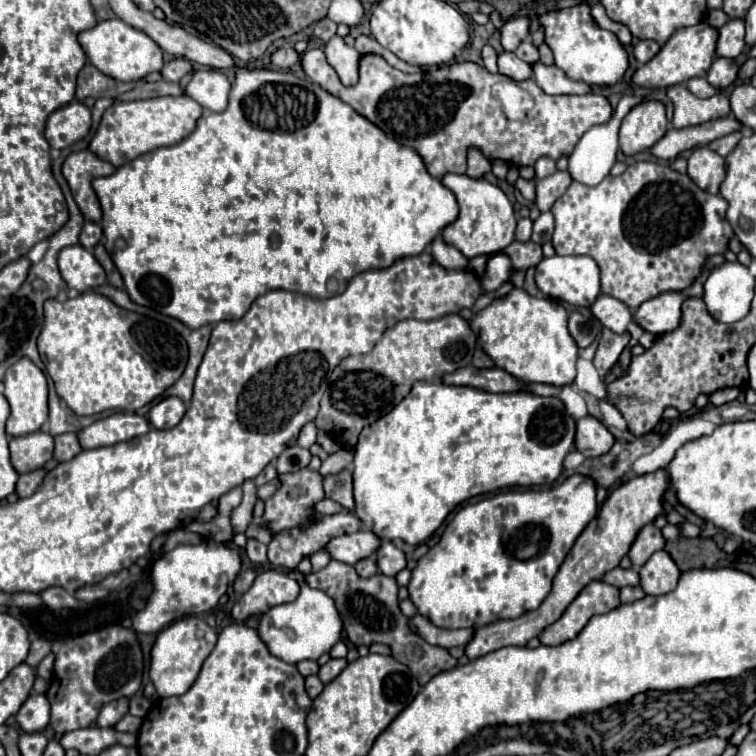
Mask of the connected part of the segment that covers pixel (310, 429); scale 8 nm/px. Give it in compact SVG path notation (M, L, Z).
M311 421L311 423L307 423L307 425L301 429L297 443L299 443L301 447L307 447L307 449L309 449L309 447L315 443L315 439L317 439L317 425Z

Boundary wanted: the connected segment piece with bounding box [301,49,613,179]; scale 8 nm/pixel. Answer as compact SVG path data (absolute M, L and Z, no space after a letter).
M321 49L305 51L305 55L301 57L301 65L311 81L319 83L325 91L329 91L331 95L337 95L341 101L351 105L359 115L367 117L371 123L381 127L391 139L395 139L401 145L417 149L417 153L421 153L429 173L437 179L441 179L447 173L465 173L467 147L471 147L471 145L479 147L487 159L503 159L511 165L533 165L541 155L549 155L551 159L557 161L557 157L569 155L573 151L573 147L577 145L577 141L581 139L581 135L589 127L609 121L609 117L613 113L611 103L603 95L587 93L587 95L557 95L557 97L553 97L553 95L543 93L541 87L533 79L527 79L527 81L518 82L519 87L535 101L535 105L523 118L518 116L518 118L509 119L503 113L503 109L499 107L499 99L493 97L492 93L496 84L509 82L509 78L499 73L492 74L485 67L475 65L475 63L455 63L455 65L431 69L427 73L407 75L407 73L401 73L395 67L391 67L381 55L363 55L361 65L359 65L361 77L355 87L345 87L339 81L335 69L327 63L325 53Z

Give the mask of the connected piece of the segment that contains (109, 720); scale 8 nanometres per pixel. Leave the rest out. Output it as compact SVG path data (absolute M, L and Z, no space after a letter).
M111 701L109 705L105 705L105 709L101 709L99 717L97 717L97 725L99 727L113 727L125 713L127 713L127 701Z

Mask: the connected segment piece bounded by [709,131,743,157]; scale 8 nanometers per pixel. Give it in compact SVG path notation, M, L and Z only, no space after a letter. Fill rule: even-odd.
M733 131L733 133L725 135L725 137L719 137L719 139L711 141L709 143L709 149L713 149L715 153L719 153L721 157L727 157L733 151L733 147L741 141L741 137L743 137L741 131Z

